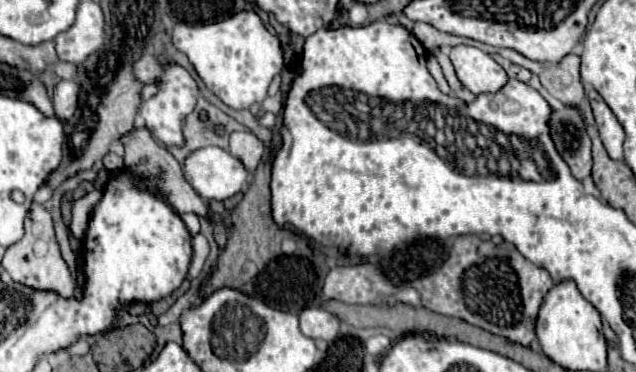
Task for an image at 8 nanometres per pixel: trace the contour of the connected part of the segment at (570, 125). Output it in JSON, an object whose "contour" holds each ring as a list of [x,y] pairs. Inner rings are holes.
{"contour":[[[576,106],[556,108],[550,114],[548,126],[550,138],[562,160],[570,166],[572,176],[584,180],[592,170],[592,154],[582,112]]]}

